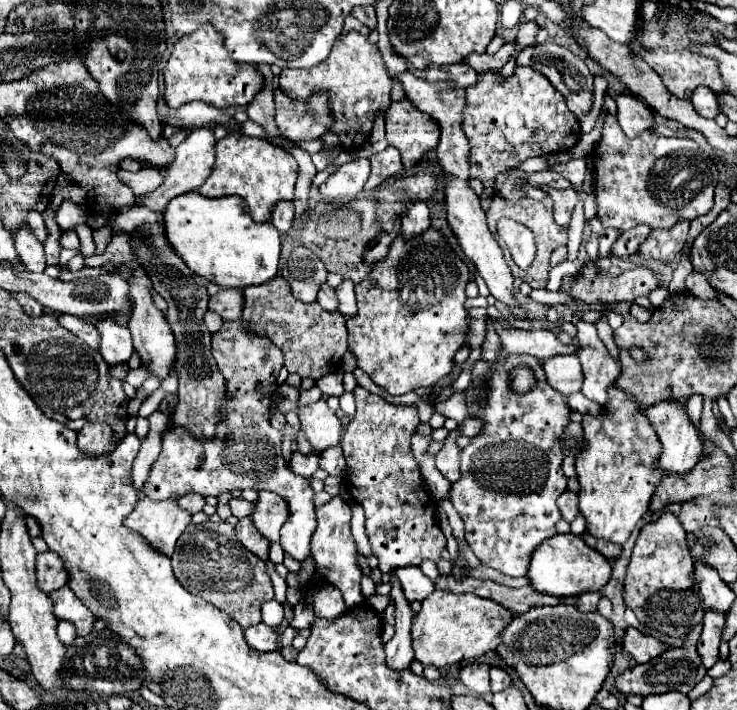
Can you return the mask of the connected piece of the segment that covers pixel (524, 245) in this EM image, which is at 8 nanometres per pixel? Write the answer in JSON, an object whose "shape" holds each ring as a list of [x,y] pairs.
{"shape":[[[500,218],[496,234],[510,248],[510,254],[512,254],[516,266],[522,270],[528,270],[532,266],[532,260],[536,254],[532,230],[528,230],[524,224],[518,224],[512,218]]]}

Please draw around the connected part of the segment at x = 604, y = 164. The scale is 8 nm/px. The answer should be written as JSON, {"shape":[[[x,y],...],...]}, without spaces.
{"shape":[[[612,114],[604,120],[602,138],[594,150],[594,170],[596,170],[596,202],[598,220],[604,228],[616,228],[620,232],[630,230],[638,224],[648,224],[650,228],[672,228],[678,220],[694,220],[696,216],[708,214],[714,204],[716,166],[706,156],[686,156],[682,154],[682,142],[678,138],[664,138],[656,132],[644,132],[640,138],[626,138],[620,124]]]}

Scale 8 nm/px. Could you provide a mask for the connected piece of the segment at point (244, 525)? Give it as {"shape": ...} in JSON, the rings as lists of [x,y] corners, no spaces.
{"shape":[[[240,520],[236,526],[234,526],[234,530],[236,530],[236,538],[250,550],[250,552],[254,552],[258,558],[262,558],[262,560],[266,560],[268,558],[268,546],[270,546],[270,542],[256,530],[256,526],[252,524],[252,520]]]}

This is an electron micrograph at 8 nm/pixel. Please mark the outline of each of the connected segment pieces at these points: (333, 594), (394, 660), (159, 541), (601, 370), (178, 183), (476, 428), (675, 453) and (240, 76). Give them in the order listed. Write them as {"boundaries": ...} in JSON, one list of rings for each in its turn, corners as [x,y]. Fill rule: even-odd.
{"boundaries":[[[[324,586],[314,592],[314,614],[318,618],[336,620],[340,618],[340,614],[346,614],[346,610],[348,608],[342,600],[340,590],[336,590],[334,586]]],[[[392,576],[392,592],[390,596],[394,598],[396,604],[396,634],[394,638],[384,646],[386,652],[386,666],[392,670],[404,670],[410,668],[414,660],[414,650],[412,650],[412,638],[410,638],[410,626],[414,612],[404,598],[404,592],[400,588],[400,582]]],[[[150,498],[138,500],[124,526],[138,530],[158,552],[172,556],[176,540],[190,524],[192,514],[176,504],[176,498],[152,502]]],[[[578,322],[576,330],[578,330],[576,334],[578,342],[582,346],[582,350],[578,352],[584,370],[582,394],[588,400],[594,400],[604,406],[608,402],[608,390],[620,378],[620,362],[608,354],[606,346],[596,334],[594,324]]],[[[196,128],[196,130],[192,130],[188,134],[188,138],[178,146],[176,162],[162,170],[164,176],[166,176],[164,184],[158,190],[154,190],[152,194],[148,194],[148,198],[144,198],[144,206],[152,208],[154,212],[162,212],[164,206],[172,198],[176,198],[180,194],[186,194],[186,192],[198,190],[206,182],[206,178],[208,178],[208,174],[210,174],[210,170],[214,166],[214,158],[216,158],[214,144],[216,144],[216,138],[214,138],[214,130],[212,128]]],[[[468,418],[468,420],[464,422],[462,434],[464,434],[464,436],[476,436],[476,434],[480,432],[480,428],[484,428],[484,420],[480,420],[480,418]]],[[[676,400],[660,402],[656,406],[642,408],[640,414],[644,414],[652,422],[656,436],[660,440],[660,446],[662,446],[660,458],[656,460],[656,470],[660,470],[666,476],[688,474],[696,466],[696,462],[700,462],[700,458],[702,458],[702,442],[700,442],[700,436],[698,436],[698,428],[686,416],[684,402],[676,402]]],[[[204,24],[200,30],[180,38],[174,46],[174,52],[164,68],[164,100],[170,108],[180,108],[182,104],[200,100],[216,108],[228,106],[248,106],[252,98],[262,90],[264,78],[254,66],[236,66],[228,58],[228,50],[222,42],[222,36]]]]}

